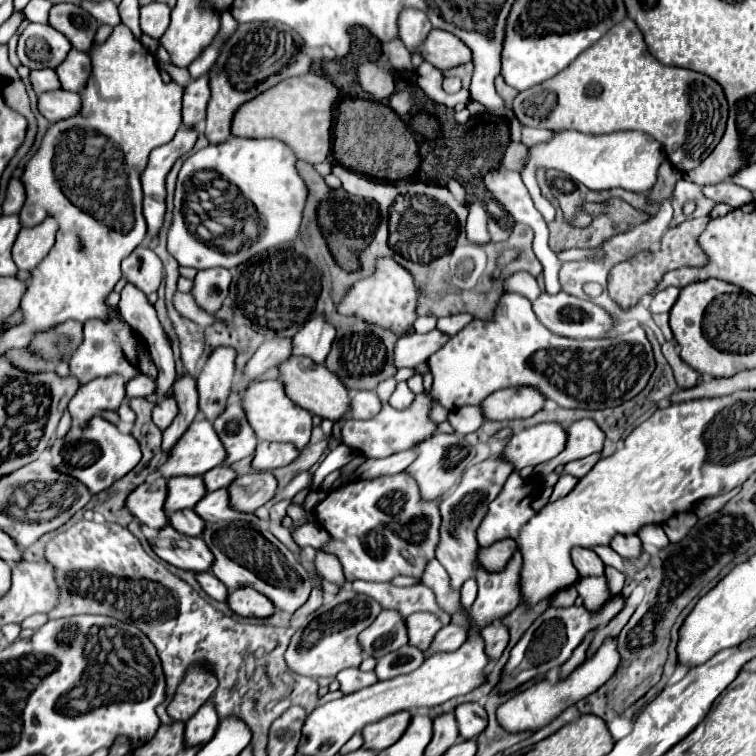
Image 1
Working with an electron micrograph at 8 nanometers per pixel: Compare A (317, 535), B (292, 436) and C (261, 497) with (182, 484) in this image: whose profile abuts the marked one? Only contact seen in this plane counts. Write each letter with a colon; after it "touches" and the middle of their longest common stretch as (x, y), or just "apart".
A: apart
B: apart
C: apart

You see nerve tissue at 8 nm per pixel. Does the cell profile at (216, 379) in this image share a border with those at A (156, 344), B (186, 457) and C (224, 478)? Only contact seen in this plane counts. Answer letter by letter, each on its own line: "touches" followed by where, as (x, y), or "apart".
A: apart
B: touches (204, 418)
C: apart

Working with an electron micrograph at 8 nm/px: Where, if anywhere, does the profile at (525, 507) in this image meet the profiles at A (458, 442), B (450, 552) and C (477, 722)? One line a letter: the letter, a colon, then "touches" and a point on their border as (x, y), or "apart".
A: apart
B: touches (489, 505)
C: apart

